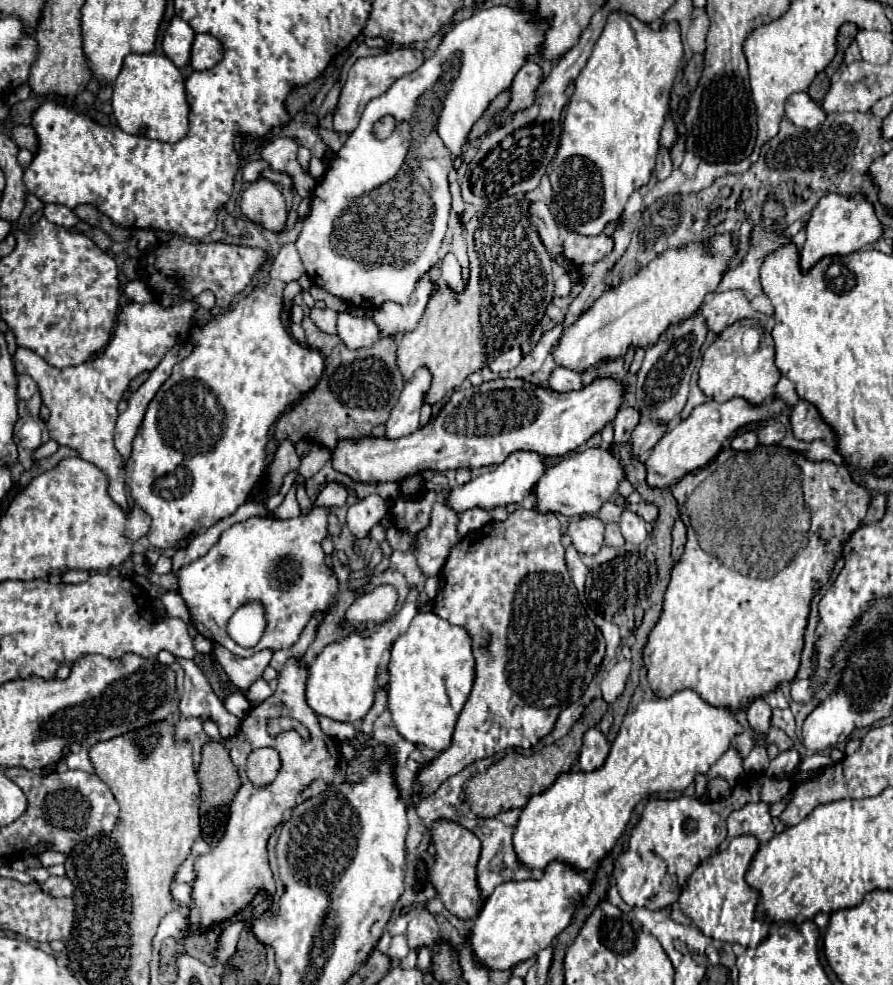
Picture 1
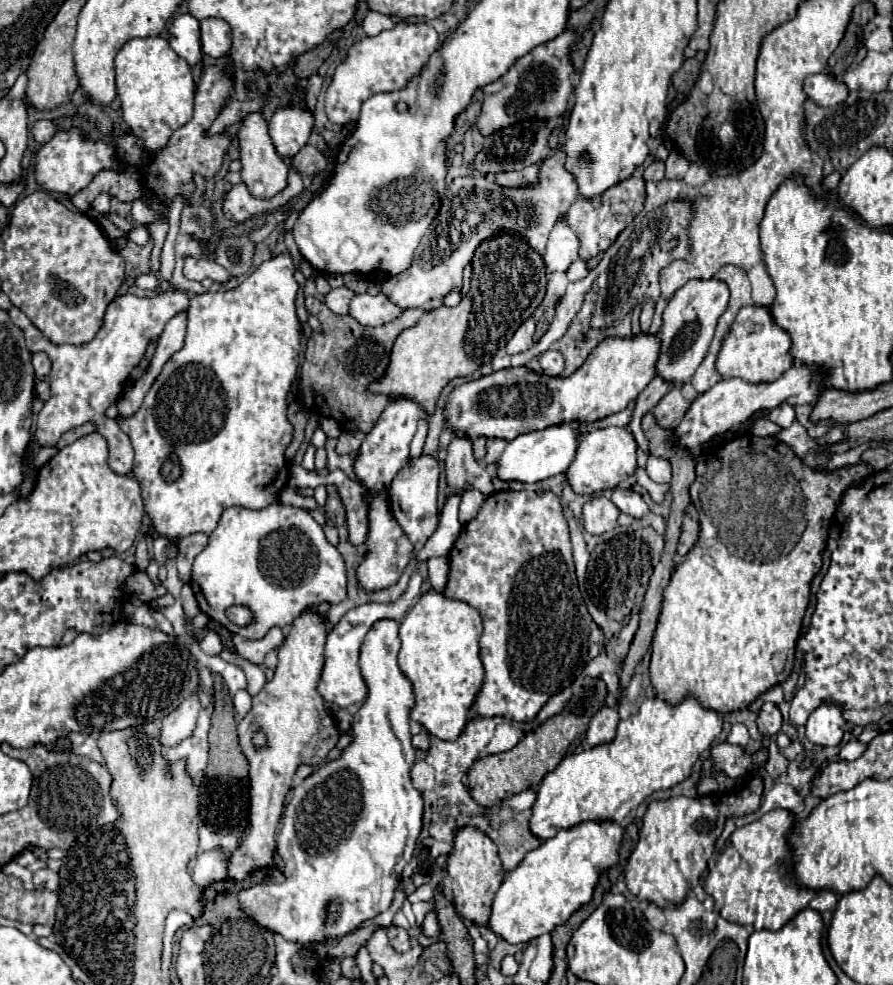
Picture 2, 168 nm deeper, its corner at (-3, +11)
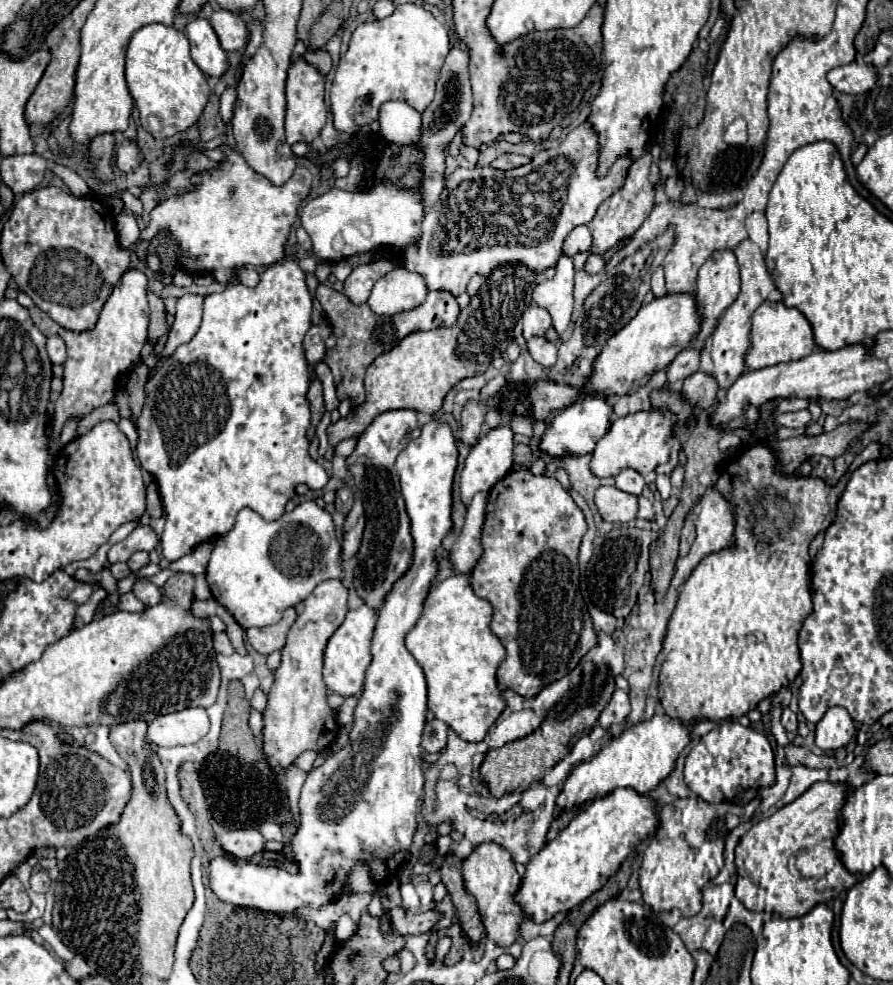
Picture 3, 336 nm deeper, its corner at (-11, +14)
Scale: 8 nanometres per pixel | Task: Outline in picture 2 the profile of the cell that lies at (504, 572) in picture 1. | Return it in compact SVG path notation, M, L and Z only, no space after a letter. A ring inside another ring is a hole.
M529 490L493 492L481 504L475 520L463 526L449 552L449 562L451 574L443 594L465 600L483 616L481 662L485 666L485 680L473 710L481 718L507 716L517 722L531 722L543 704L553 694L567 688L581 674L585 664L603 650L603 632L589 616L577 588L569 526L559 496L553 492L539 496Z

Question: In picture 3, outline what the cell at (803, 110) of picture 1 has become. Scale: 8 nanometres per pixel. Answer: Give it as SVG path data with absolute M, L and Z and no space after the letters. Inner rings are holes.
M849 63L835 67L827 73L827 81L831 87L839 93L849 93L849 95L861 95L869 91L875 85L877 71L871 65L859 65L859 63Z

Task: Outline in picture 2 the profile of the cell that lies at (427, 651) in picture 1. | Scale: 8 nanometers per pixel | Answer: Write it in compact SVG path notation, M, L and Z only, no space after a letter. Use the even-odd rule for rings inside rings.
M435 590L421 594L421 598L415 602L415 606L407 612L407 616L401 622L399 668L413 682L413 692L415 692L415 708L411 712L411 720L417 720L427 728L429 734L441 740L457 740L463 734L465 724L469 720L469 710L475 702L475 696L481 690L483 684L483 664L479 660L481 632L483 632L483 624L477 608L461 600L451 600Z

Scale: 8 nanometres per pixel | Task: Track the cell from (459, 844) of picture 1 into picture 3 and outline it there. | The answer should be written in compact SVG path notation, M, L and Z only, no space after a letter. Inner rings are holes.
M497 843L477 845L473 853L463 861L463 883L465 883L465 891L475 897L477 911L485 925L487 937L501 947L509 947L513 941L517 941L523 913L521 907L513 901L513 893L519 889L521 877L515 871L511 853Z

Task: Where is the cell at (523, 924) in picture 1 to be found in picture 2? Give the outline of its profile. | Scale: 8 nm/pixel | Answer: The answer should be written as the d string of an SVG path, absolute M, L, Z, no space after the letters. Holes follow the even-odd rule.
M587 820L543 840L543 844L531 850L513 872L505 874L493 900L489 928L507 942L519 944L563 924L577 908L593 898L601 870L619 864L621 838L623 828L617 822Z

